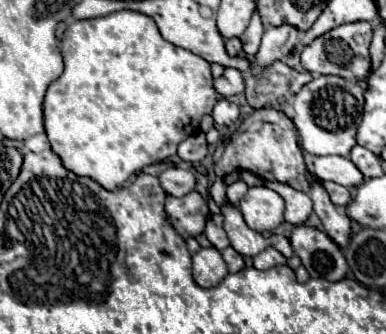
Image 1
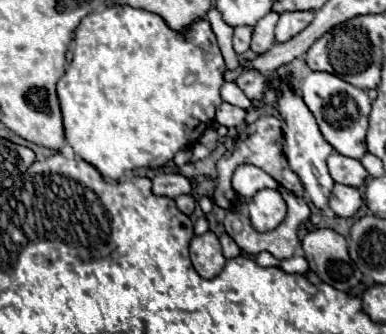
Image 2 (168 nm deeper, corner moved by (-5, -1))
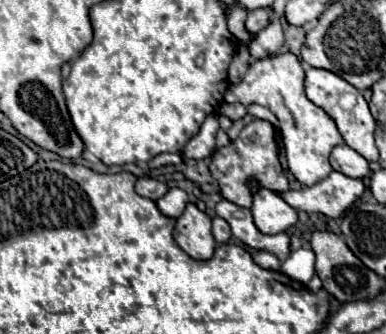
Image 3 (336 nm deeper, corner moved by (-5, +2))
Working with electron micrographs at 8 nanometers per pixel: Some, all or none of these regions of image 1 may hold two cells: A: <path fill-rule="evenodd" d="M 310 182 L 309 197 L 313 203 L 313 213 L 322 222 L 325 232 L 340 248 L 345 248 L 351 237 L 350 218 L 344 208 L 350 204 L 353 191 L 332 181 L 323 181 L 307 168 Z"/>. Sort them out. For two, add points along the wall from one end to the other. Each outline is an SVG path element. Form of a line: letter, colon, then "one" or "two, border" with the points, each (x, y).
A: two, border (323, 181), (322, 186), (331, 202), (343, 209)

